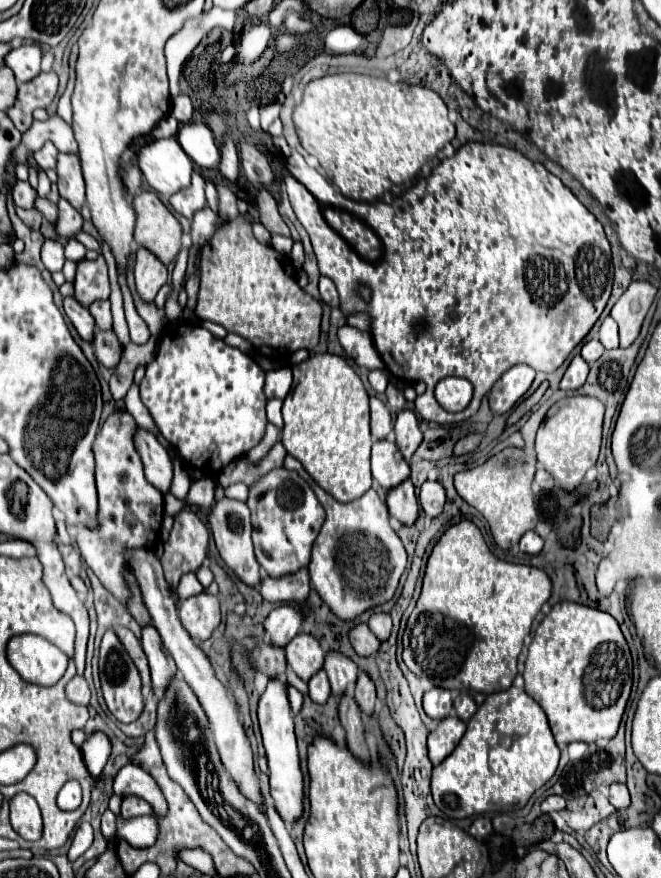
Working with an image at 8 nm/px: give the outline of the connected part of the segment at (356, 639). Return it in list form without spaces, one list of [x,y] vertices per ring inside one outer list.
[[[357,624],[357,626],[353,626],[353,628],[349,630],[349,640],[351,640],[355,652],[361,654],[361,656],[371,656],[371,654],[375,654],[375,652],[379,650],[379,646],[381,646],[381,642],[371,634],[371,630],[369,630],[367,624]]]

